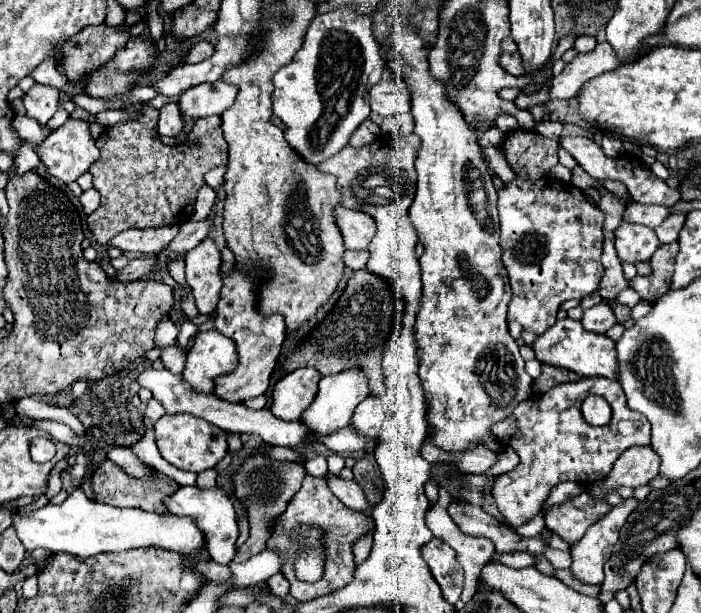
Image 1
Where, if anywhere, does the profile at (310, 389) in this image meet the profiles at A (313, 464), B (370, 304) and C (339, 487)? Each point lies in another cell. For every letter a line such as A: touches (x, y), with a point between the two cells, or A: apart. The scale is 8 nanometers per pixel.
A: apart
B: touches (306, 367)
C: apart

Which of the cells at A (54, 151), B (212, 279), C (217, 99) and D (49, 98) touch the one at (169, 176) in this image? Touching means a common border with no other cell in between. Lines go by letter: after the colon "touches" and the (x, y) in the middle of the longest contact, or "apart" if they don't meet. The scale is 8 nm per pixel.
A: touches (98, 157)
B: apart
C: touches (211, 115)
D: apart

